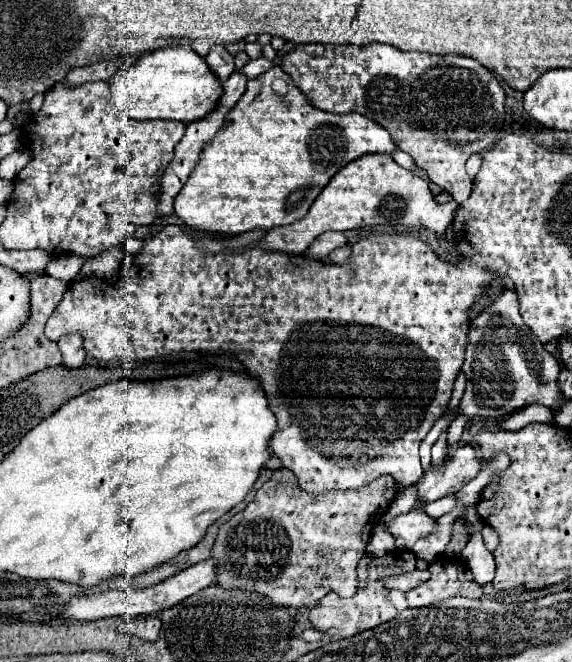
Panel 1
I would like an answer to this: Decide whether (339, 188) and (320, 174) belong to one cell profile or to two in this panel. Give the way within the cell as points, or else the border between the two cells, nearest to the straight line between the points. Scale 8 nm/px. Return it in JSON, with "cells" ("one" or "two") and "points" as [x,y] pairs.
{"cells":"two","points":[[294,223],[302,220],[307,215],[309,208],[318,199],[319,194],[334,179],[334,175],[342,171],[347,164],[367,154],[382,154]]}

